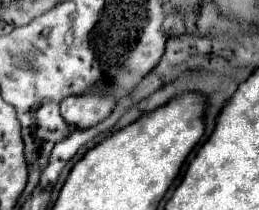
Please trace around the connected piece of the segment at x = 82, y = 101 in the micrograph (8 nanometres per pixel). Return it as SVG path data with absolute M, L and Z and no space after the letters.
M81 95L61 101L61 115L69 125L87 129L103 121L113 111L115 101L109 95Z

